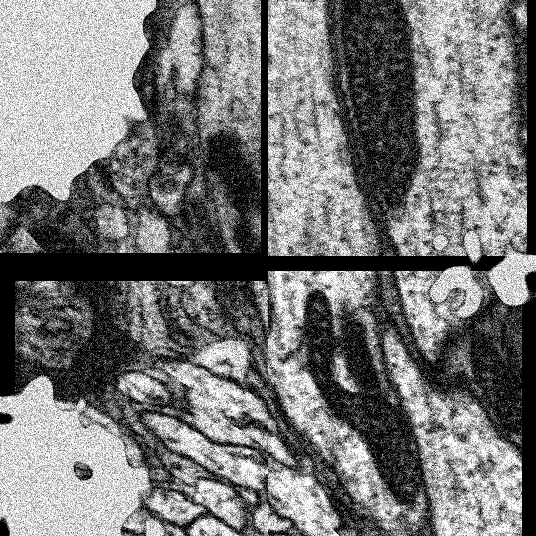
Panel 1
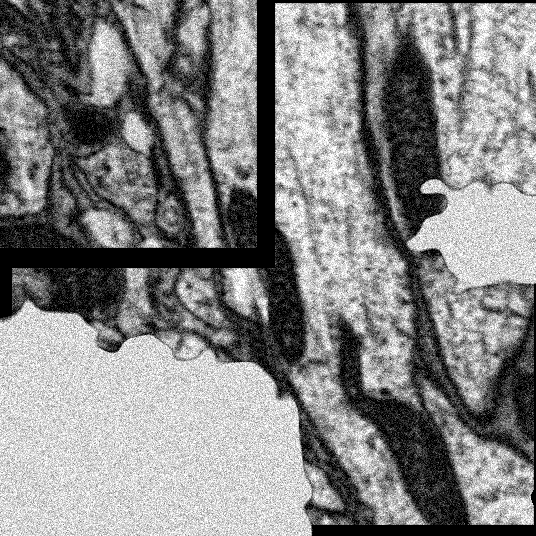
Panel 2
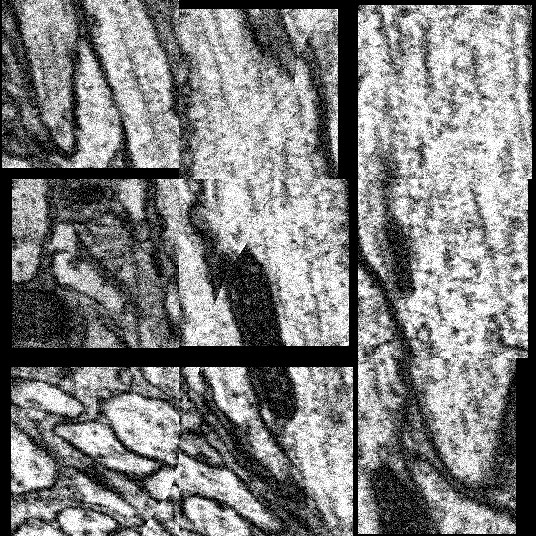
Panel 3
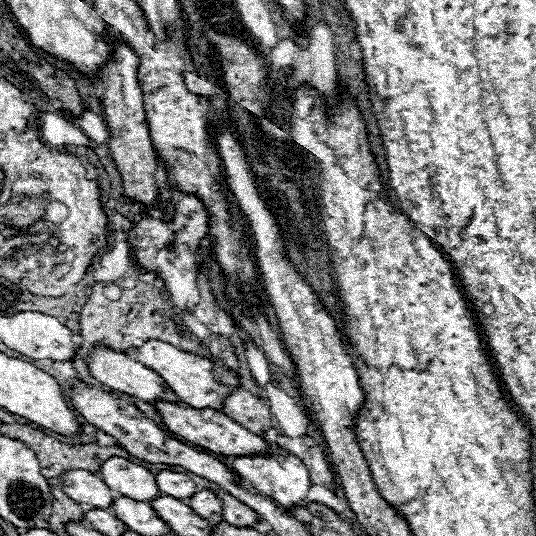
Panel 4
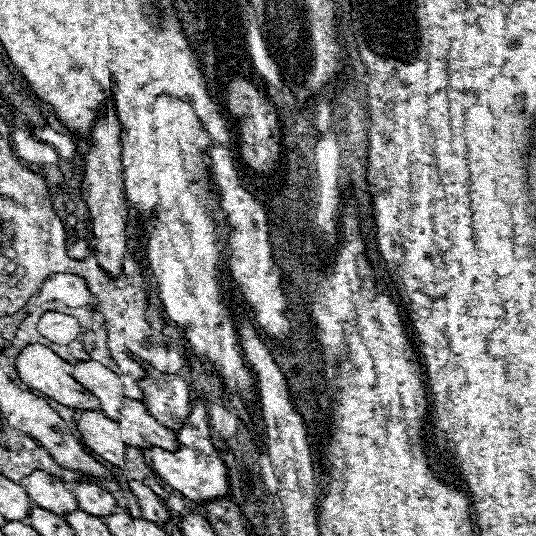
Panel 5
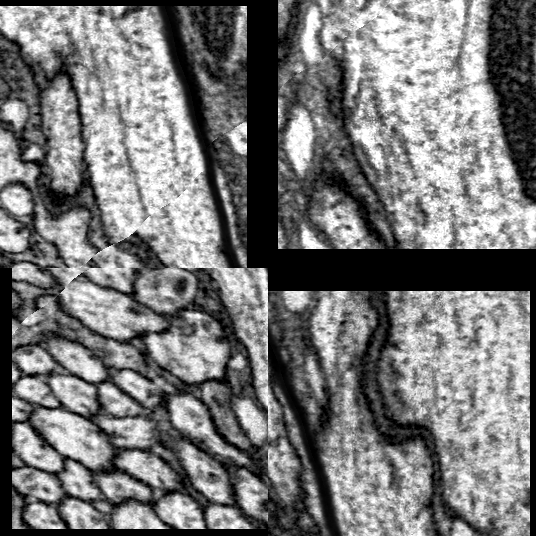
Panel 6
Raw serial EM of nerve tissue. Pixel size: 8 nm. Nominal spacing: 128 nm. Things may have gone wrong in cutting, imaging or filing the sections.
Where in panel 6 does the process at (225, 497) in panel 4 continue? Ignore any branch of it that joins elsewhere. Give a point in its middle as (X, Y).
(133, 383)

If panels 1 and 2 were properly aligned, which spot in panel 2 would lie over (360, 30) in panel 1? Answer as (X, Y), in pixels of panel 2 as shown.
(389, 56)

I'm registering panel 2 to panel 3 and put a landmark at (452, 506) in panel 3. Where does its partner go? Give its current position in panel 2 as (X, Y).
(478, 473)

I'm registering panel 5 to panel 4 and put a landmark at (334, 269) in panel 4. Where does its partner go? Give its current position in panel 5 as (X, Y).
(291, 287)

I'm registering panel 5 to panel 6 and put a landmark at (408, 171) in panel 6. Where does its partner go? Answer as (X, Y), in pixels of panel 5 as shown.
(426, 288)

